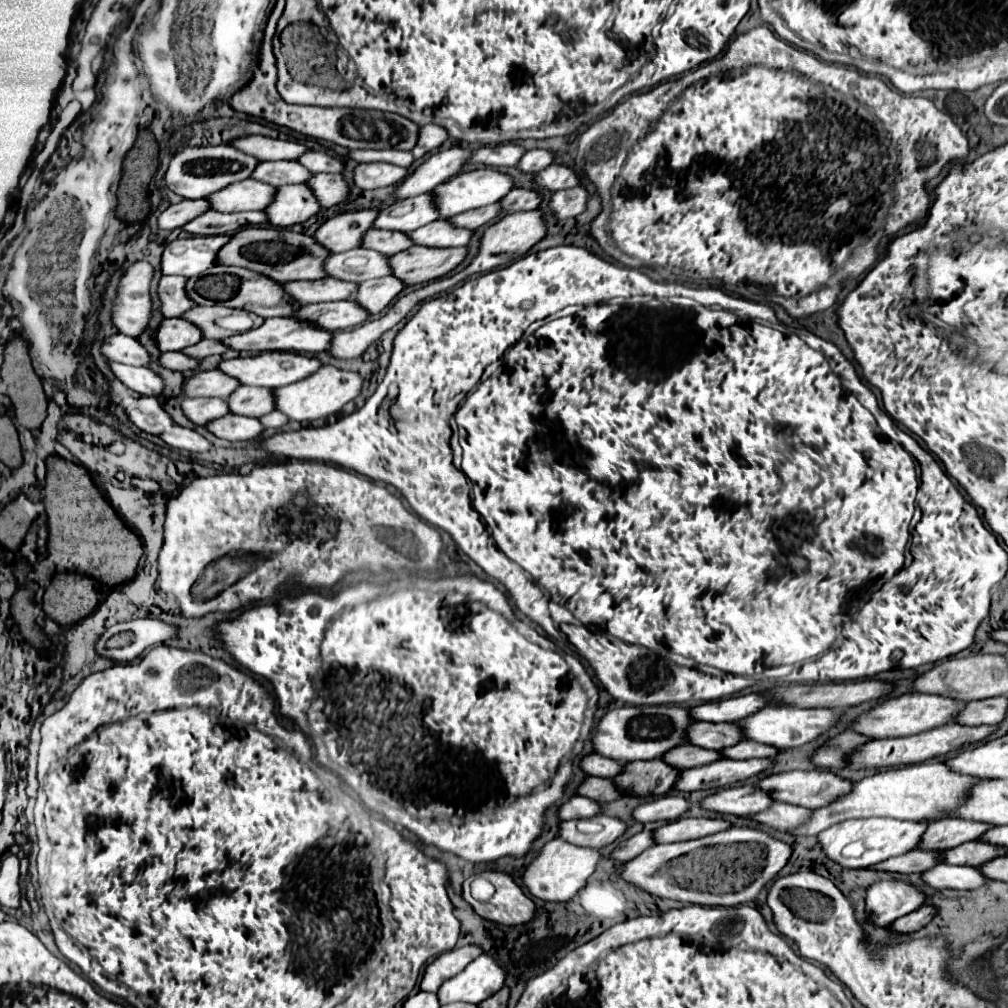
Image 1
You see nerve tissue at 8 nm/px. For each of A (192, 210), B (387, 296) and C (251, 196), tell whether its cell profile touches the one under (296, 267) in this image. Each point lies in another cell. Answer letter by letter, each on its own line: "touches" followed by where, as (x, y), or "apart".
A: apart
B: apart
C: apart

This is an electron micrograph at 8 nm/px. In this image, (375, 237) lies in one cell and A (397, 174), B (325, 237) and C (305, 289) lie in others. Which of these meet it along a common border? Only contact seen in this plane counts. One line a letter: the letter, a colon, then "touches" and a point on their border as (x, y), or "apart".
A: apart
B: touches (364, 236)
C: apart

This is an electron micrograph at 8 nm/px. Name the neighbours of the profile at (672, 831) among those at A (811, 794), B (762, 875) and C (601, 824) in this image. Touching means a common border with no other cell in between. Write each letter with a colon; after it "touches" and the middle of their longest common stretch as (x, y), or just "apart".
A: apart
B: touches (695, 838)
C: apart

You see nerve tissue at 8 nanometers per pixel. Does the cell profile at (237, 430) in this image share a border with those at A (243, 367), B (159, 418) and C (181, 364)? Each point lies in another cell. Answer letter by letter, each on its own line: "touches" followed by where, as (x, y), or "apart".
A: apart
B: apart
C: apart

